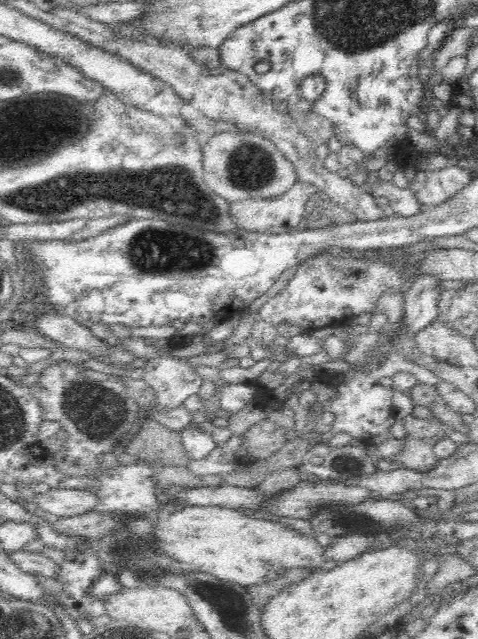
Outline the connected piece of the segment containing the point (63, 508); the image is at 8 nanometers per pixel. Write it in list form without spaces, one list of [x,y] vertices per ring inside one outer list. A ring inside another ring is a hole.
[[[50,488],[45,493],[34,495],[33,502],[46,511],[53,519],[56,517],[72,517],[92,511],[100,500],[96,493],[86,489]]]

